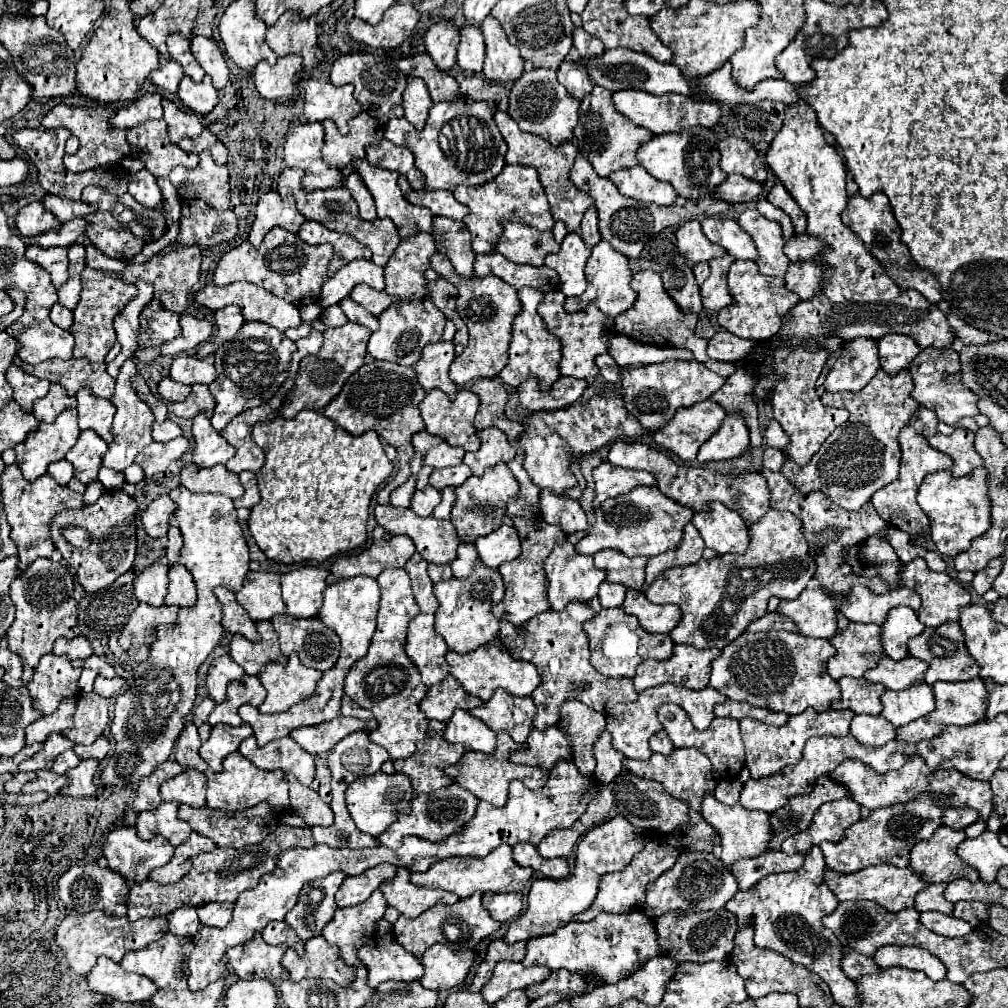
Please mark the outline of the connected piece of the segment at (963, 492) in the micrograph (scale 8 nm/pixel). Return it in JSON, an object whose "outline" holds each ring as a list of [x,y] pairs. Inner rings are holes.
{"outline":[[[983,466],[961,478],[953,478],[947,472],[927,474],[917,490],[917,502],[929,518],[931,540],[943,556],[957,556],[959,552],[969,550],[971,540],[985,534],[991,526],[987,500],[987,470]]]}

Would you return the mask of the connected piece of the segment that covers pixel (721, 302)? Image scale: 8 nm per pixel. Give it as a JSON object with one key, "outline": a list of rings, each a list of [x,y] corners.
{"outline":[[[725,254],[723,258],[711,258],[709,260],[711,274],[701,286],[701,298],[703,298],[705,314],[717,312],[723,306],[729,306],[731,296],[727,292],[727,272],[729,272],[729,266],[733,262],[735,262],[735,258],[731,254]]]}

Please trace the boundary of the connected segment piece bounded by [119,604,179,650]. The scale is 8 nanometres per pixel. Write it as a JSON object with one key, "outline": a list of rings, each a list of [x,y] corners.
{"outline":[[[139,604],[129,622],[123,626],[121,636],[119,636],[119,644],[123,650],[129,648],[139,648],[143,644],[151,644],[153,642],[153,630],[157,624],[173,624],[177,620],[177,606],[147,606],[147,604]]]}

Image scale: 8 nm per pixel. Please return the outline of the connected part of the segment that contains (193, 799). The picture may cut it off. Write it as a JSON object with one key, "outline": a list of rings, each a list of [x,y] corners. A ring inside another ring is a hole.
{"outline":[[[183,770],[175,778],[169,778],[161,784],[161,798],[165,802],[175,800],[179,804],[201,808],[205,806],[205,782],[205,774],[197,770]]]}

